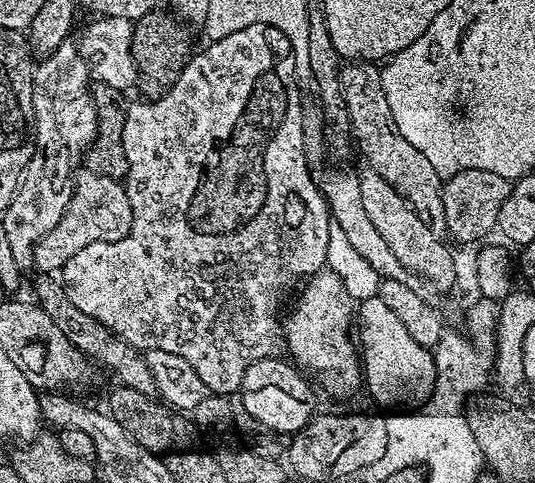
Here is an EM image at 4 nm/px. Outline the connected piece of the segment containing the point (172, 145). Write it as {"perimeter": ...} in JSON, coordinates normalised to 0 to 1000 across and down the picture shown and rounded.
{"perimeter":[[[482,48],[480,52],[465,52],[458,60],[443,60],[443,68],[428,68],[428,77],[413,77],[411,81],[389,87],[385,93],[389,97],[374,114],[370,110],[357,114],[344,139],[344,147],[331,159],[329,172],[297,205],[262,209],[264,213],[252,213],[252,209],[239,211],[237,240],[234,242],[234,284],[230,290],[234,292],[234,325],[241,333],[234,385],[237,389],[237,406],[241,408],[241,424],[249,433],[249,466],[241,474],[241,482],[234,491],[226,491],[226,499],[159,507],[159,516],[150,516],[138,532],[129,532],[129,540],[118,551],[114,563],[114,584],[121,607],[129,607],[129,623],[136,623],[136,631],[144,631],[144,640],[151,640],[151,648],[166,648],[166,656],[189,665],[189,673],[196,673],[211,689],[219,689],[219,698],[241,706],[241,714],[258,718],[269,731],[286,723],[308,723],[308,731],[331,731],[331,739],[346,739],[346,747],[353,747],[353,756],[361,756],[361,764],[368,764],[368,781],[376,781],[376,789],[383,789],[393,816],[432,822],[445,812],[450,789],[458,781],[458,764],[465,764],[465,756],[473,756],[490,743],[518,743],[531,733],[533,704],[529,700],[525,652],[521,660],[521,634],[529,627],[529,600],[535,594],[548,592],[551,584],[557,588],[561,582],[591,569],[593,563],[606,559],[613,551],[611,518],[619,511],[622,455],[611,435],[611,418],[604,414],[596,387],[585,375],[581,344],[574,337],[570,292],[566,290],[566,269],[563,267],[563,242],[566,240],[570,213],[568,207],[559,207],[557,176],[561,178],[561,174],[555,170],[551,112],[544,106],[540,77],[533,77],[533,68],[525,68],[525,60],[518,60],[510,52]]]}

